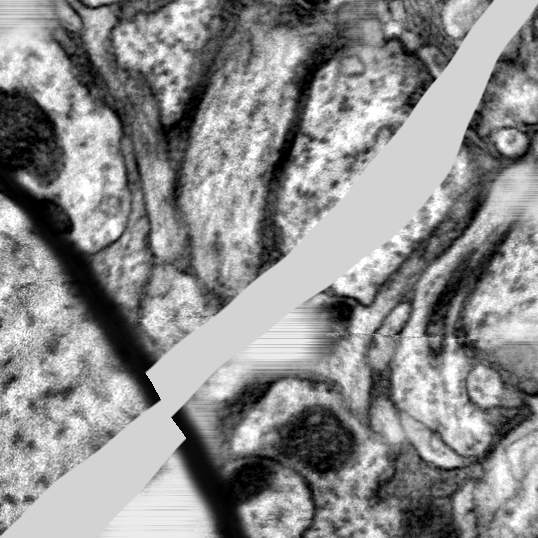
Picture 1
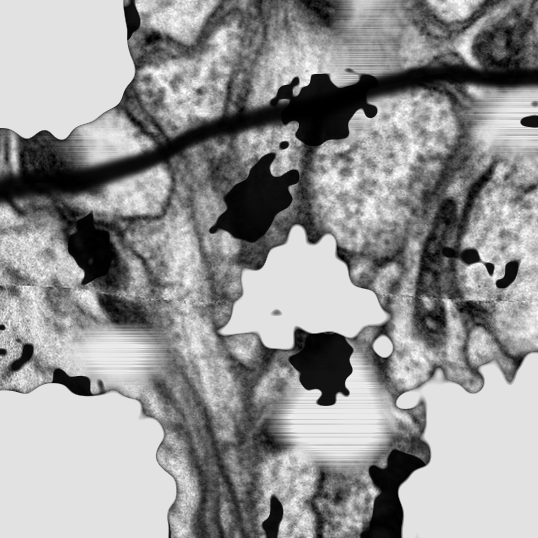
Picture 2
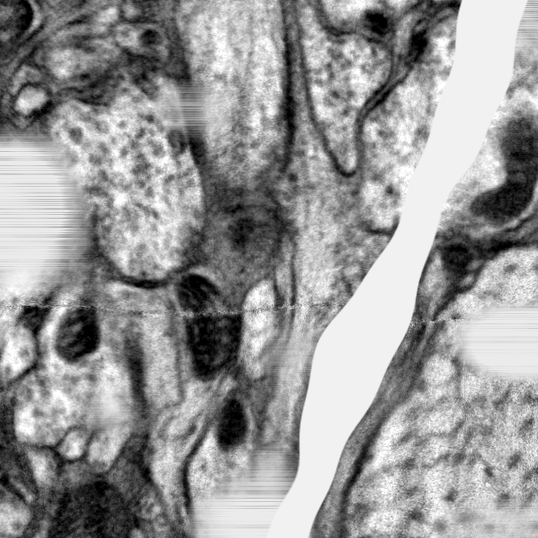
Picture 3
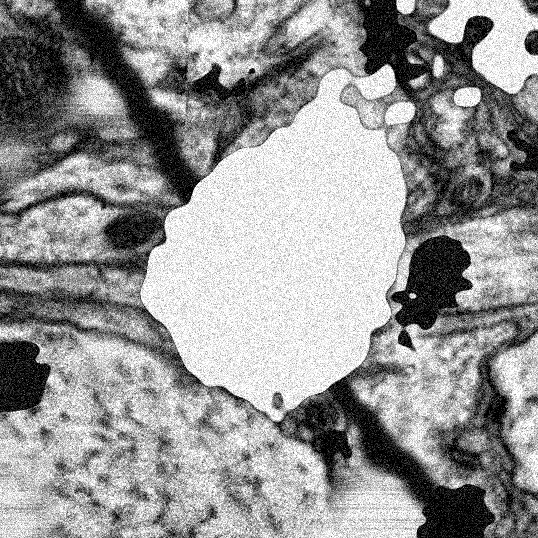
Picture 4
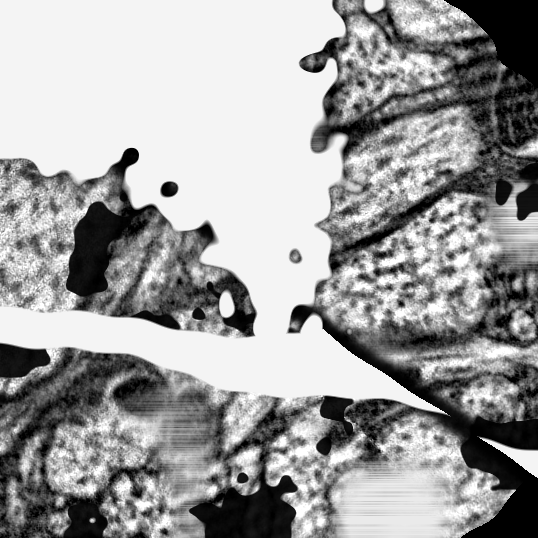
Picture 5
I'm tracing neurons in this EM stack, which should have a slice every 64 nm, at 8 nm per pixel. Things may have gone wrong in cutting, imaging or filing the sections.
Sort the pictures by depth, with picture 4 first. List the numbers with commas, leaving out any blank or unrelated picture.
4, 3, 2, 5, 1

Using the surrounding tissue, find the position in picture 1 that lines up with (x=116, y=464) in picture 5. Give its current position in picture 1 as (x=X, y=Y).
(x=292, y=535)

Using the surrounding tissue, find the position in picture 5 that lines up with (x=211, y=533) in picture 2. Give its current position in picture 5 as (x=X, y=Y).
(x=31, y=409)

